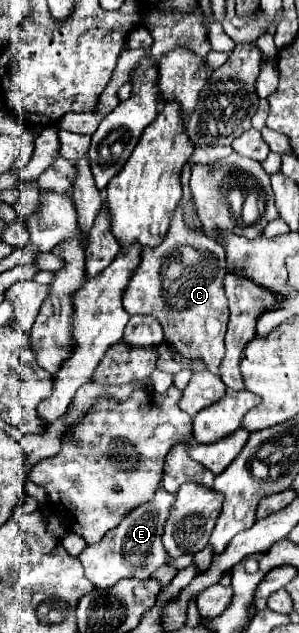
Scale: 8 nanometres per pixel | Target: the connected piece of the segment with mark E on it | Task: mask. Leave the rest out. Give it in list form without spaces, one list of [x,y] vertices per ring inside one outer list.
[[[162,486],[156,488],[152,500],[148,504],[142,504],[134,508],[120,526],[112,528],[98,544],[92,544],[80,552],[80,562],[86,570],[86,578],[96,586],[96,588],[112,588],[118,580],[130,576],[132,572],[154,572],[160,568],[166,560],[166,548],[162,546],[162,534],[164,534],[164,524],[168,520],[170,506],[174,504],[174,494],[166,492]]]

